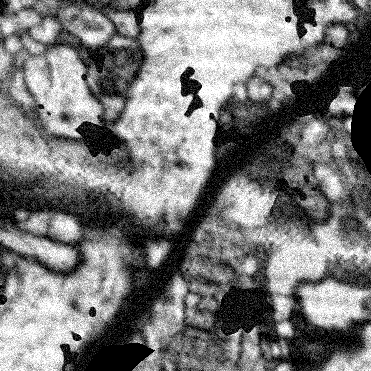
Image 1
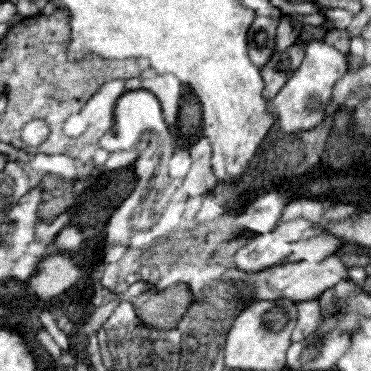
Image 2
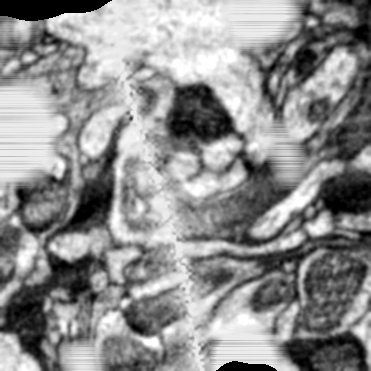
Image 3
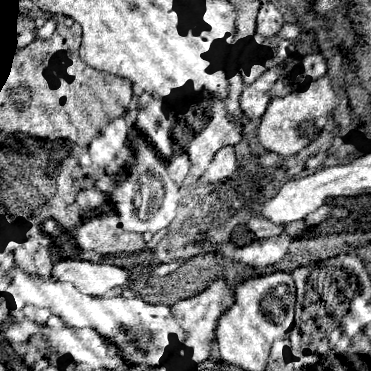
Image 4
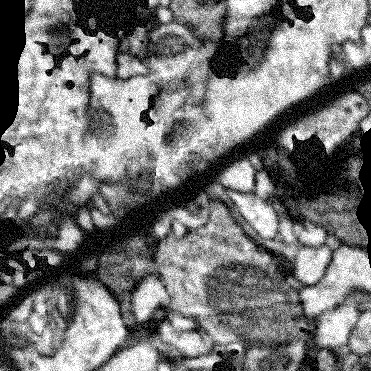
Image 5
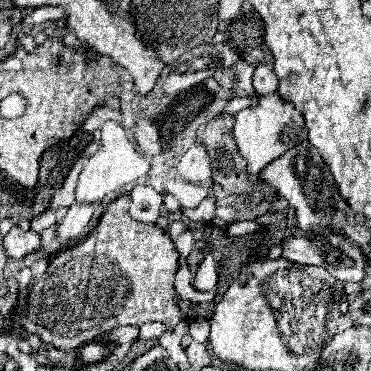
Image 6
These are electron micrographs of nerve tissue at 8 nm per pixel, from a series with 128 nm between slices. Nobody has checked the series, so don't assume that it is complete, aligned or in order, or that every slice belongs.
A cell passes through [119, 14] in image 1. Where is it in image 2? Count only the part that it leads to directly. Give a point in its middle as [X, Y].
[262, 8]

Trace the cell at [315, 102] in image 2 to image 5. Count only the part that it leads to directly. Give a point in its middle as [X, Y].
[124, 112]

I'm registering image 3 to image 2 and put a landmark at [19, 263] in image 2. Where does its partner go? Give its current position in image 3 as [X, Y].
[19, 267]

